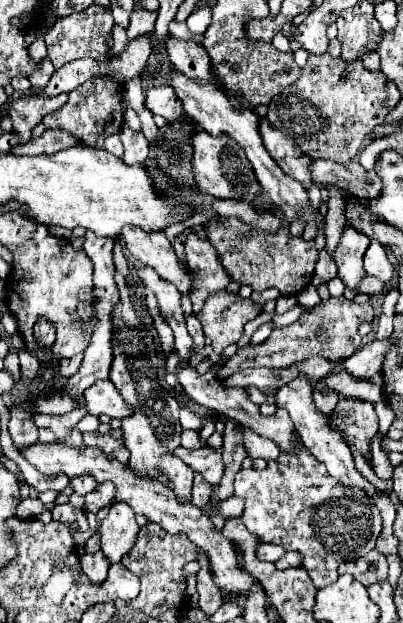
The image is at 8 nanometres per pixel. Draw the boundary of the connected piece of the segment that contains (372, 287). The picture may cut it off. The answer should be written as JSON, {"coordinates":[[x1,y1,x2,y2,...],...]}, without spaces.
{"coordinates":[[366,275,364,279,362,279,362,283,356,287,356,289,346,289,344,293,346,293,346,297,354,297,354,293,368,293,368,295,380,295,380,293,384,293,384,283,380,281,380,279,374,279,374,277,370,277,370,275]]}

